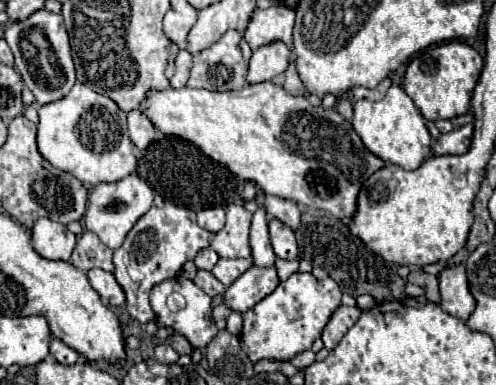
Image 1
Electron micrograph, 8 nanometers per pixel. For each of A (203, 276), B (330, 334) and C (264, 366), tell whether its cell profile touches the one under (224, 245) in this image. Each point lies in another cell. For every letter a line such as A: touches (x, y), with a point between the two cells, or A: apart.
A: apart
B: apart
C: apart

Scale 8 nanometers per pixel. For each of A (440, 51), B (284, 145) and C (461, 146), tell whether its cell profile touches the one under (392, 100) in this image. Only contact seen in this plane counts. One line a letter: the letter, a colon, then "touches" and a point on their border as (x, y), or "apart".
A: touches (412, 101)
B: touches (364, 143)
C: touches (431, 147)

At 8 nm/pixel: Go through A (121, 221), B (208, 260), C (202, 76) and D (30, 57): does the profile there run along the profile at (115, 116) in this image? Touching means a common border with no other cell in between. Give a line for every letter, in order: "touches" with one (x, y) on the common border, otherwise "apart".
A: touches (113, 181)
B: apart
C: apart
D: touches (59, 99)

